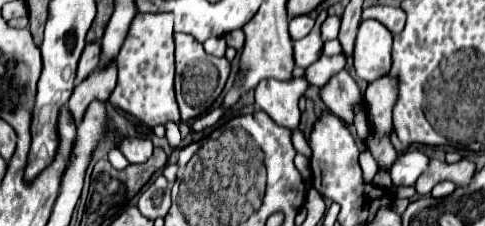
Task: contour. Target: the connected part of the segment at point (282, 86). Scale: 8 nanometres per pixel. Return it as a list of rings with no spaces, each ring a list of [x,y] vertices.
[[[294,68],[290,80],[262,80],[256,86],[256,104],[278,124],[288,130],[296,130],[300,122],[298,100],[304,96],[308,82],[302,78],[304,70]]]

